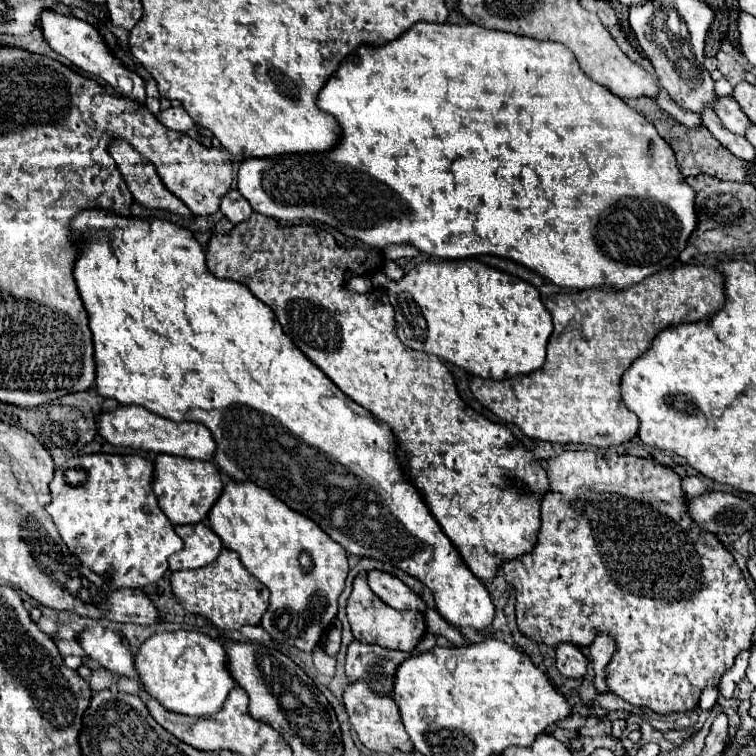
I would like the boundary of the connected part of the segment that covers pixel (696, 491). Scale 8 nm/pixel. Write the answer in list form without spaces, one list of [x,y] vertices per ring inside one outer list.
[[[684,477],[684,485],[686,485],[688,495],[700,495],[706,491],[706,485],[700,477]]]

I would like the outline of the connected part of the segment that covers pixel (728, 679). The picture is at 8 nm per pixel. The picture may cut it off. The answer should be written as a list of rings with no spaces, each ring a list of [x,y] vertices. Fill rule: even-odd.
[[[749,651],[740,653],[736,658],[734,665],[722,676],[718,689],[725,697],[731,697],[735,688],[746,677],[749,657]]]

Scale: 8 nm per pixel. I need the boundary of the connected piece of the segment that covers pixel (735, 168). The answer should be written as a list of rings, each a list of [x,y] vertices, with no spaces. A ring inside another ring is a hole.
[[[642,97],[642,99],[628,99],[626,101],[632,109],[640,111],[654,127],[656,131],[662,135],[662,139],[672,147],[672,151],[676,153],[678,159],[678,167],[682,171],[682,175],[698,175],[698,173],[708,173],[712,177],[718,177],[722,181],[750,181],[746,169],[748,163],[742,163],[738,157],[734,157],[730,151],[726,151],[726,147],[722,147],[722,143],[718,143],[718,139],[714,139],[710,135],[710,131],[706,127],[700,129],[688,129],[684,125],[680,125],[676,119],[672,119],[668,113],[664,113],[656,101]]]

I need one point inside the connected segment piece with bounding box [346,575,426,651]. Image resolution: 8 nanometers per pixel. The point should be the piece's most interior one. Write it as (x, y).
(372, 622)

